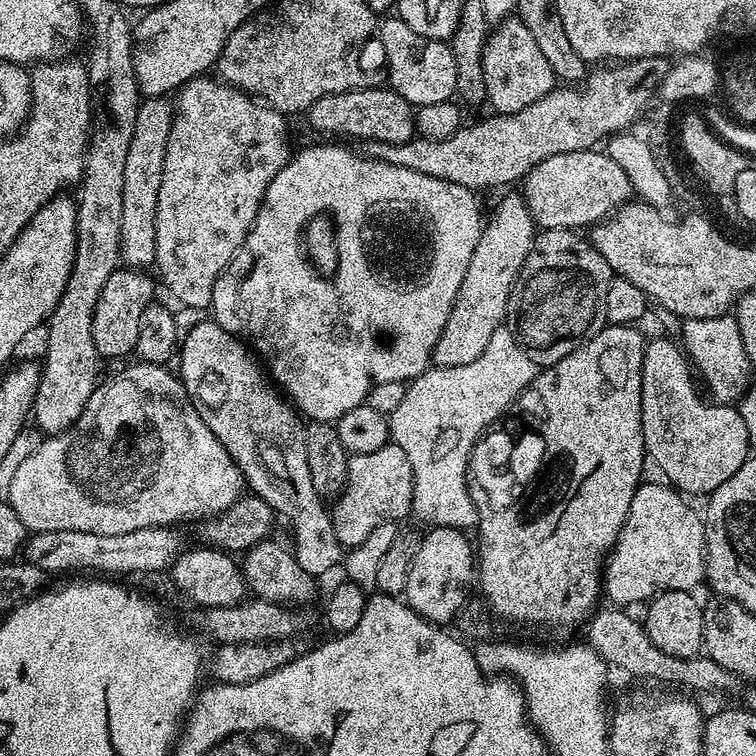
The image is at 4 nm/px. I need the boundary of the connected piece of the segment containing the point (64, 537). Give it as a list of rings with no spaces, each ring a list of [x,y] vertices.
[[[143,527],[127,534],[104,535],[91,534],[90,531],[42,531],[33,533],[22,549],[23,559],[34,566],[38,566],[46,574],[52,572],[66,572],[68,570],[86,570],[92,568],[98,574],[130,574],[132,572],[158,572],[171,569],[174,562],[186,550],[184,538],[173,527]]]

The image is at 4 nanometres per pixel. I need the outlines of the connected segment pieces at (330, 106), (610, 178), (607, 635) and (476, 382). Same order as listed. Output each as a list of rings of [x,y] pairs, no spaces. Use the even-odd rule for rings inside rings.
[[[387,86],[381,88],[353,87],[336,93],[334,96],[318,98],[306,113],[308,124],[316,132],[333,132],[333,137],[353,136],[356,142],[377,140],[387,144],[401,144],[417,135],[416,114],[413,105],[406,102]],[[353,91],[353,92],[352,92]]]
[[[604,150],[554,154],[528,172],[522,187],[530,214],[541,229],[587,229],[612,215],[634,196],[630,178],[626,178],[622,166],[618,166],[618,162],[614,162]]]
[[[620,606],[597,607],[586,621],[587,647],[593,648],[613,669],[621,668],[628,676],[641,676],[644,680],[662,680],[666,684],[678,684],[679,689],[690,688],[696,692],[728,692],[738,678],[730,670],[718,666],[706,654],[690,658],[674,658],[658,650],[646,634],[643,623],[631,616],[631,611]]]
[[[502,326],[494,330],[494,338],[474,362],[466,362],[466,366],[429,367],[428,371],[417,376],[405,387],[402,403],[390,417],[391,443],[402,446],[406,450],[406,458],[410,458],[410,466],[414,470],[414,498],[412,499],[413,517],[425,520],[425,525],[438,528],[459,528],[461,530],[475,529],[476,503],[472,501],[472,492],[468,489],[470,473],[468,458],[477,440],[507,413],[517,396],[524,388],[533,383],[538,366],[526,354],[526,350],[513,329]]]

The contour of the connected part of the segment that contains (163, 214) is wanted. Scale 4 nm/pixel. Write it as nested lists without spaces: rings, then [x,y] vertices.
[[[208,74],[195,76],[189,84],[179,89],[174,100],[170,142],[166,146],[166,166],[162,170],[162,187],[158,189],[156,262],[154,265],[155,271],[160,271],[160,276],[164,279],[169,294],[177,300],[177,305],[185,308],[203,309],[207,309],[211,305],[214,282],[218,282],[218,278],[224,273],[228,263],[235,258],[236,251],[242,246],[246,234],[250,234],[250,230],[254,226],[254,218],[258,214],[260,203],[264,200],[270,182],[274,182],[274,176],[288,164],[290,157],[293,155],[294,148],[288,145],[288,124],[284,120],[287,120],[285,113],[276,108],[271,108],[268,104],[257,100],[255,96],[250,96],[247,92],[242,92],[239,88],[234,88],[231,84],[225,84],[223,80],[213,78]]]

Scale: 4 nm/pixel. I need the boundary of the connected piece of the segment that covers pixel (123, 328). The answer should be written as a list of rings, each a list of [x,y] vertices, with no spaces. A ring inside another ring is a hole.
[[[121,266],[106,278],[94,306],[94,346],[101,358],[124,358],[135,349],[143,315],[154,300],[148,275],[147,271]]]

